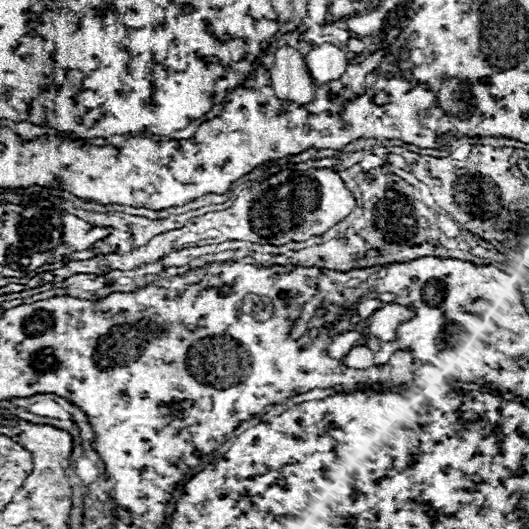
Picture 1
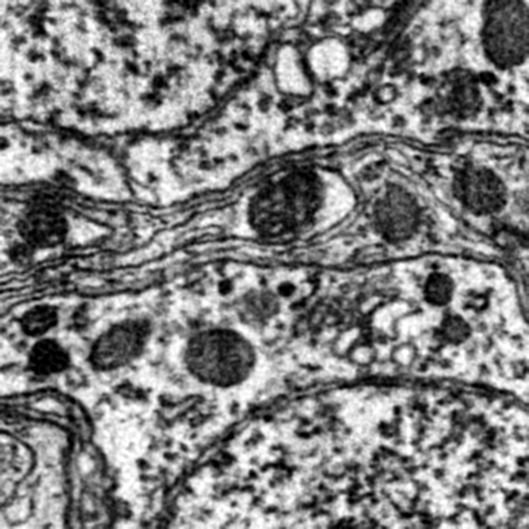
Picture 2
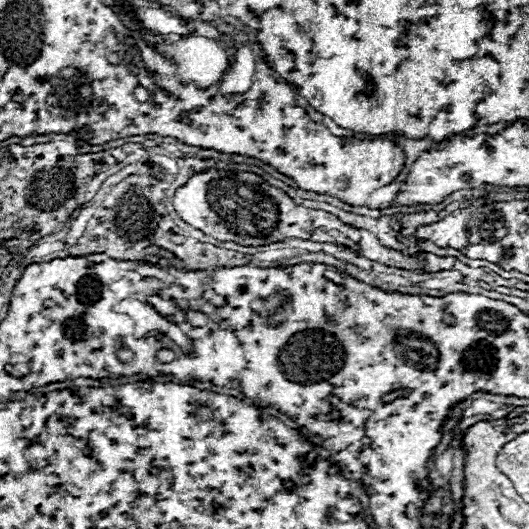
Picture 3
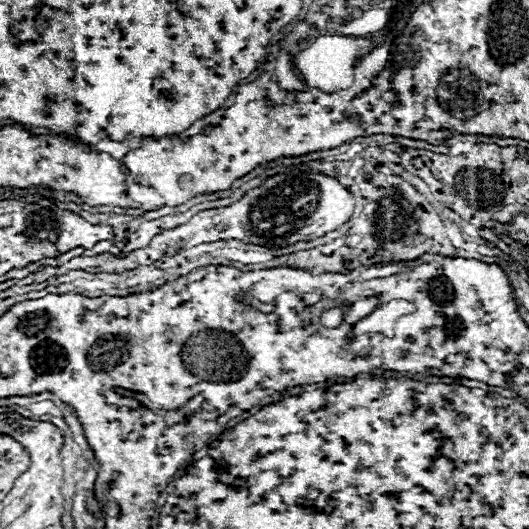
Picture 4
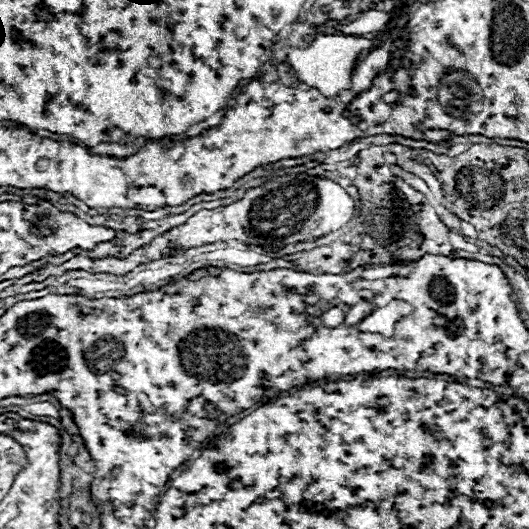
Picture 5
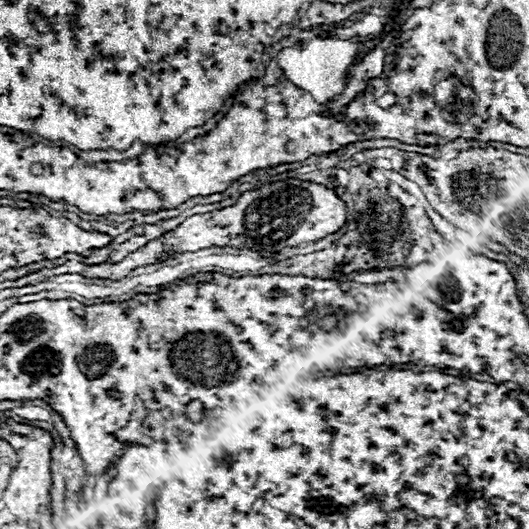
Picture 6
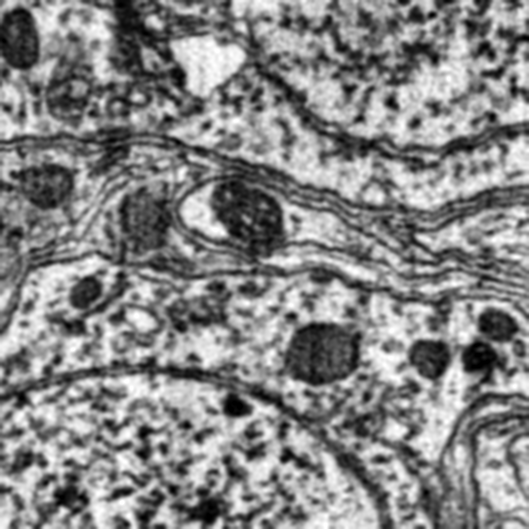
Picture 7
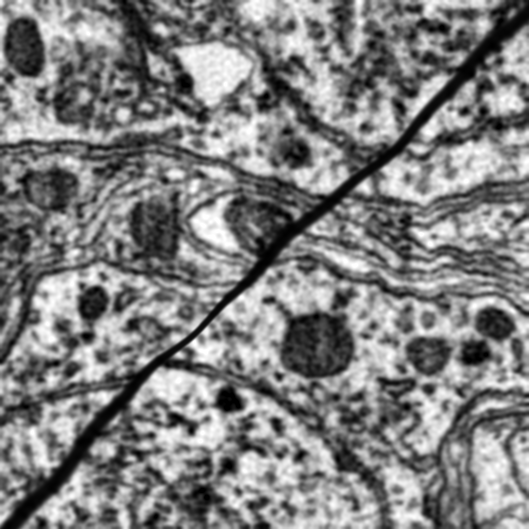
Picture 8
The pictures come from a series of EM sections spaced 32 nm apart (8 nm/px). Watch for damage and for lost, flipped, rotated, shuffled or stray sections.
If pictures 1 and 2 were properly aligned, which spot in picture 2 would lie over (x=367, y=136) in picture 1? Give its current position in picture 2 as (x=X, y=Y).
(x=370, y=132)

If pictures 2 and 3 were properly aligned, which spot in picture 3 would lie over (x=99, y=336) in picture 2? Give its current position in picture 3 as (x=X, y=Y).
(x=429, y=336)

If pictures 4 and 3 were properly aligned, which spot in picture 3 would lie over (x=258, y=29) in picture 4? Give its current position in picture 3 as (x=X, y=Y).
(x=270, y=29)

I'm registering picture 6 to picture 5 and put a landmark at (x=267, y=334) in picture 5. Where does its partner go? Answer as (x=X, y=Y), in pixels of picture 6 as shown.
(x=262, y=338)

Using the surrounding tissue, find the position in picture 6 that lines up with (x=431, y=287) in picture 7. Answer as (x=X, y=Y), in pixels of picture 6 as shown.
(x=92, y=291)

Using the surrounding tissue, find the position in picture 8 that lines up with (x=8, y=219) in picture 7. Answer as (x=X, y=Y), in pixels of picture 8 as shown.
(x=12, y=223)

